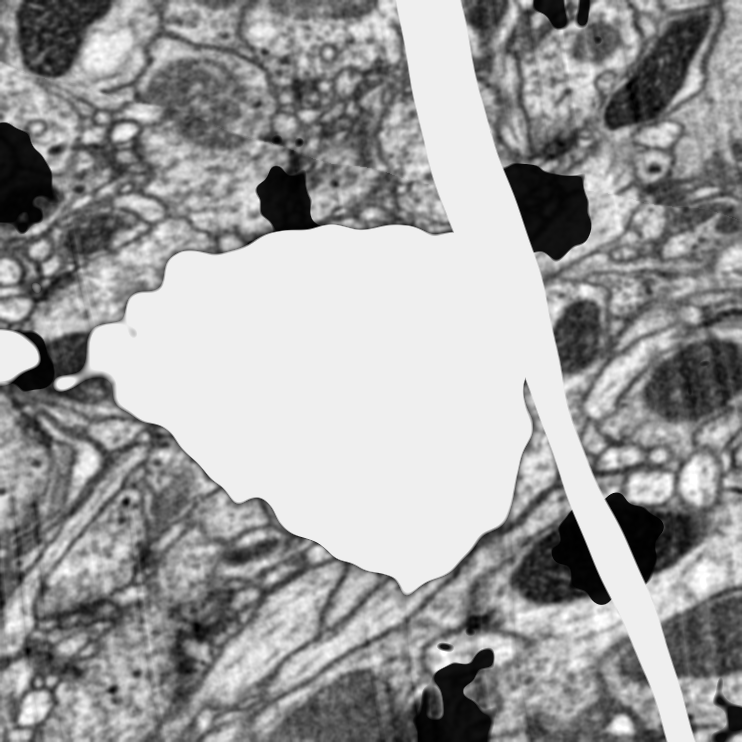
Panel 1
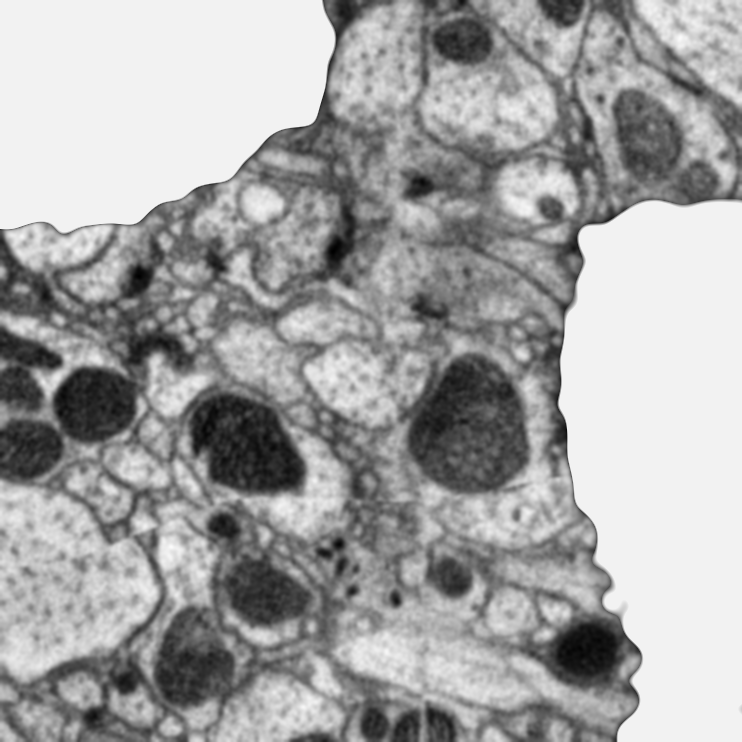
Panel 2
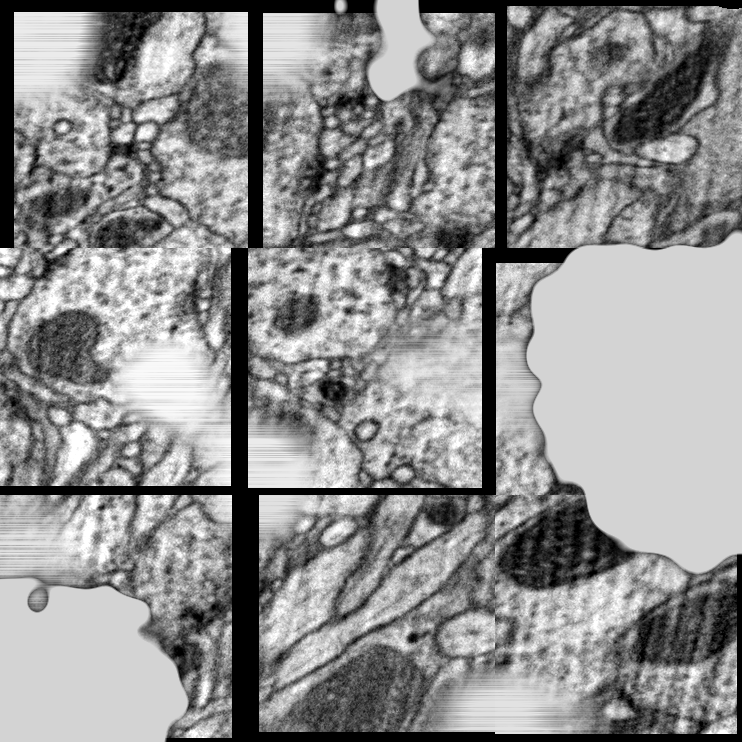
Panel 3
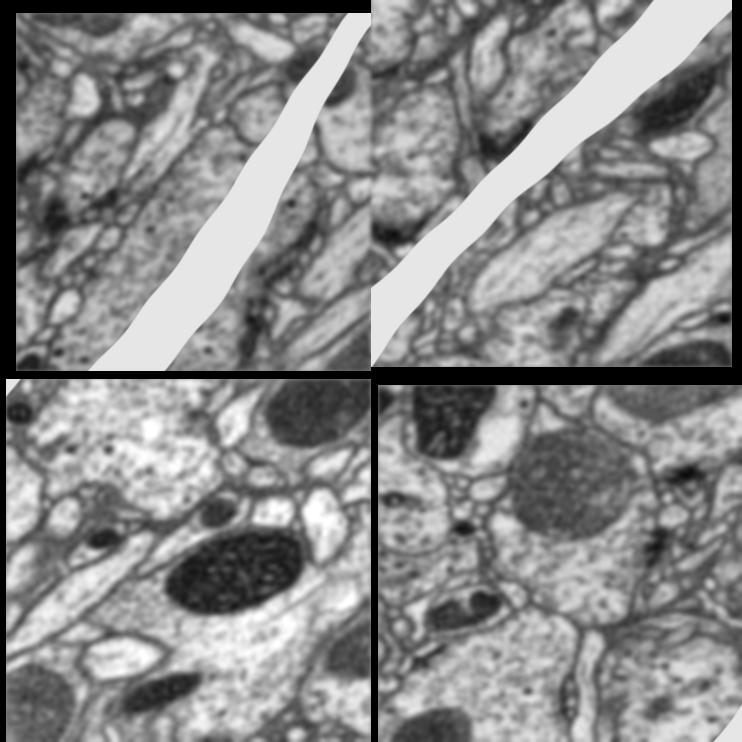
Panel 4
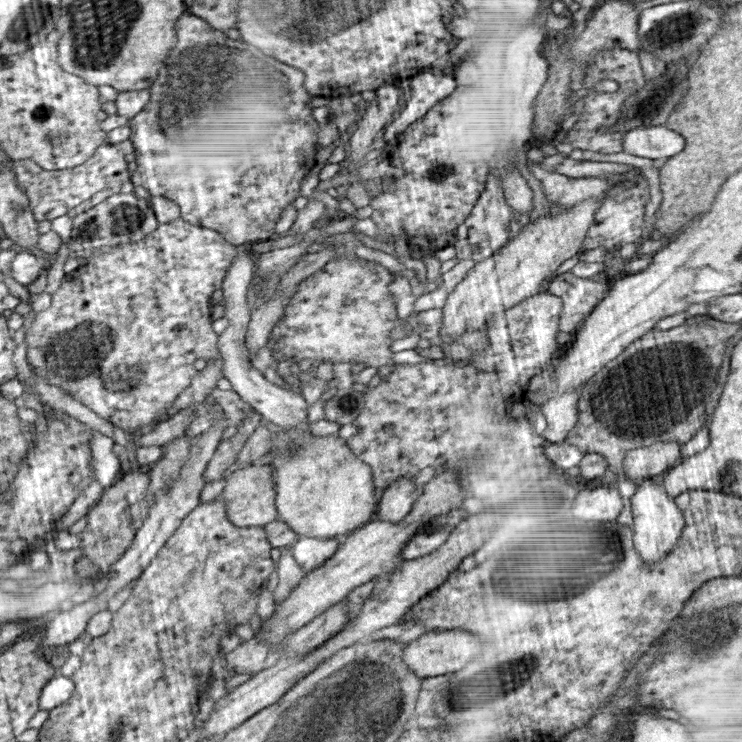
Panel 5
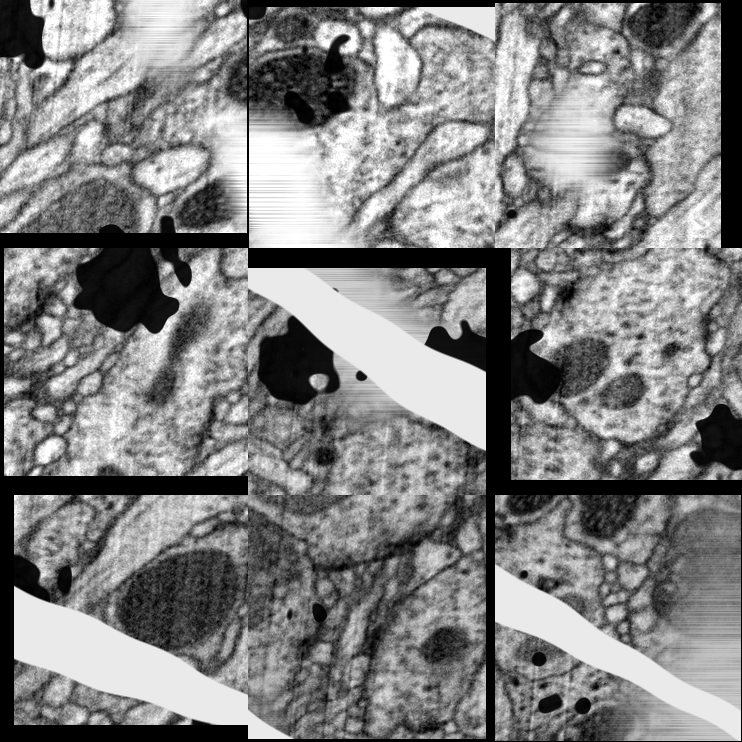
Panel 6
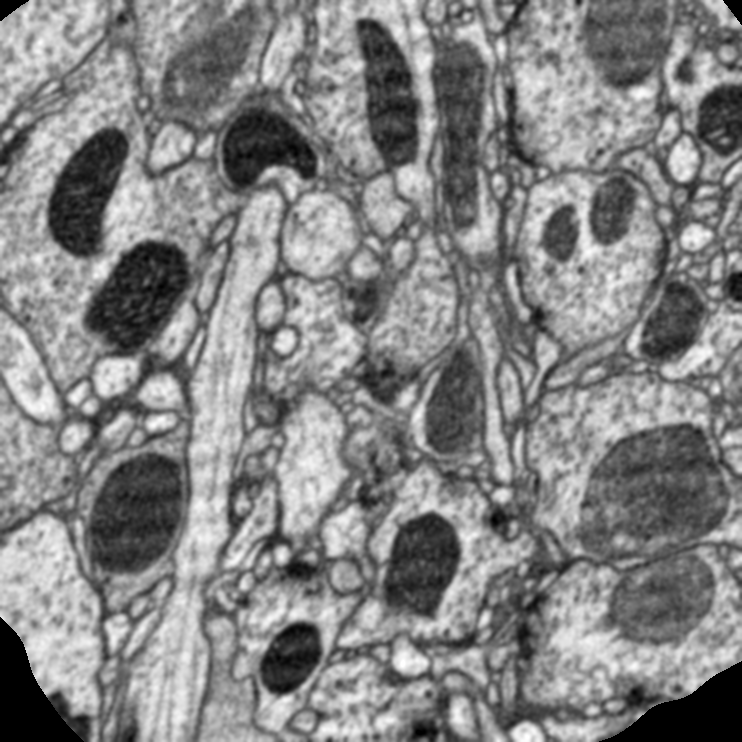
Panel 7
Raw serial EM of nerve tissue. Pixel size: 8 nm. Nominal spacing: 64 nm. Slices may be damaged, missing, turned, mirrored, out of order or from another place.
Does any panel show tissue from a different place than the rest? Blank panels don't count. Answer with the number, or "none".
2

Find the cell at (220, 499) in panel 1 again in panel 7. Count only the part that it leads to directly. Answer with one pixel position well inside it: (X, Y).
(383, 209)

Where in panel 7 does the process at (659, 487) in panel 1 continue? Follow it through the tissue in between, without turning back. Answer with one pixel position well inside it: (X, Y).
(112, 376)

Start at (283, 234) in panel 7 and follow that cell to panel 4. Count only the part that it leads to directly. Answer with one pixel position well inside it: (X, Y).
(362, 121)

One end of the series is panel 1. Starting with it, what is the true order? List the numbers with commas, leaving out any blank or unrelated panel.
1, 3, 4, 5, 6, 7

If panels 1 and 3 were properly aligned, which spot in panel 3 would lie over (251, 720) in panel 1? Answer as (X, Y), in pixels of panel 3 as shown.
(271, 698)

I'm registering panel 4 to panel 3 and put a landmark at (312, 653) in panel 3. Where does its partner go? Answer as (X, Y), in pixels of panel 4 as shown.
(350, 309)

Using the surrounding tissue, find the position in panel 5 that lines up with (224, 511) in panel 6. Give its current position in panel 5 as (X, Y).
(693, 306)

